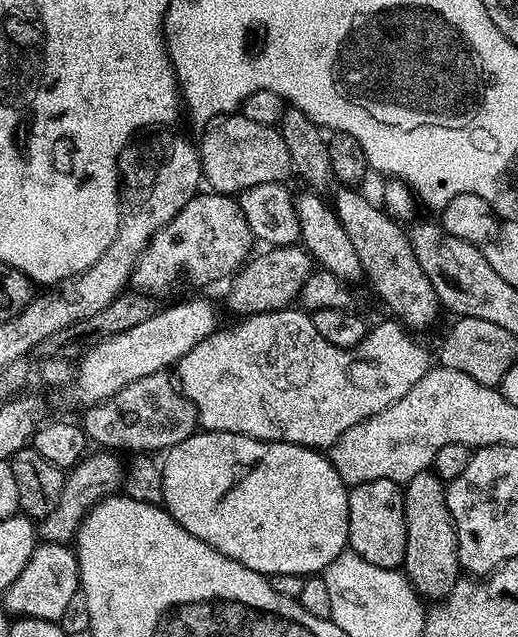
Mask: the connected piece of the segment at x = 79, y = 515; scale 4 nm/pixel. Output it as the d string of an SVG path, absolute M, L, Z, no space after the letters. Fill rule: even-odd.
M113 452L97 453L101 454L90 453L68 471L63 496L59 496L59 508L55 508L55 512L51 512L51 516L42 518L36 523L37 537L41 542L50 542L60 546L72 543L76 539L77 529L81 526L82 519L89 513L90 507L105 497L116 495L122 489L122 459L117 459L120 457Z

